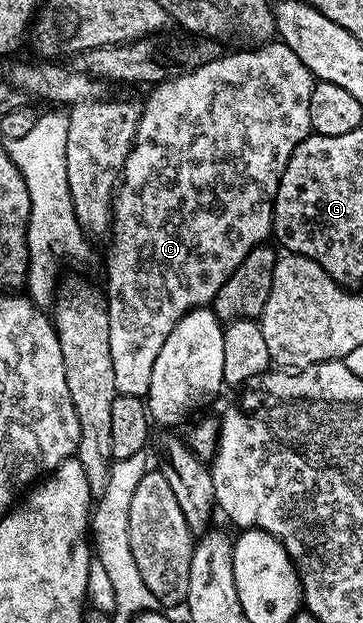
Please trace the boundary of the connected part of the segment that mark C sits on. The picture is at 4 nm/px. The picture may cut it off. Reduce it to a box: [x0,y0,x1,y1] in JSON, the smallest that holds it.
[105,39,315,370]

